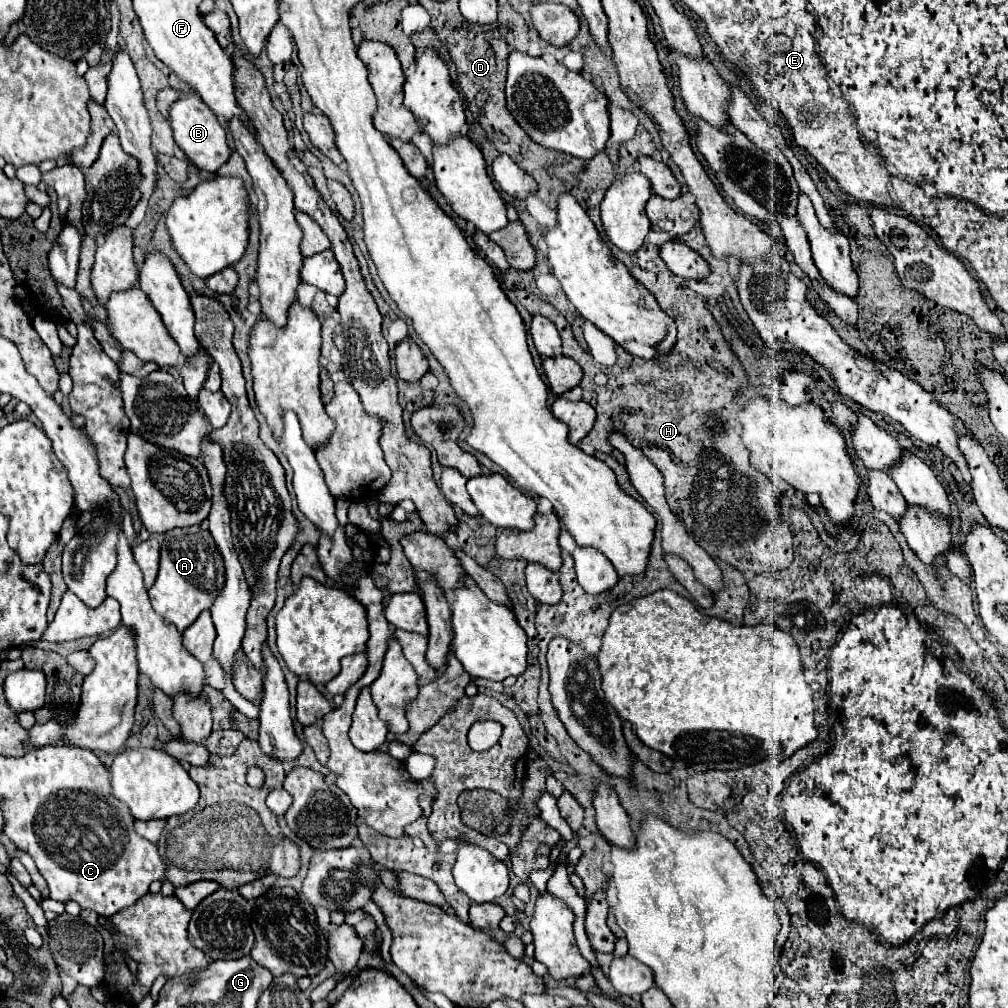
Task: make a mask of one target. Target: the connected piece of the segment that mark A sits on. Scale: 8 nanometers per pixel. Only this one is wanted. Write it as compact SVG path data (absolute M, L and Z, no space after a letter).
M208 524L190 528L176 528L166 532L160 556L160 572L154 586L148 590L152 608L176 624L178 632L184 632L202 610L208 610L214 598L224 588L224 562L214 538L208 532Z

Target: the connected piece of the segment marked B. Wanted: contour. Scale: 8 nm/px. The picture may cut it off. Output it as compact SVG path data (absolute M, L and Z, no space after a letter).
M196 92L180 96L172 104L172 108L170 108L170 124L172 124L172 130L174 130L176 144L182 148L182 152L188 156L188 160L196 168L206 170L210 174L216 174L216 170L222 164L226 164L226 160L230 158L232 150L228 146L226 130L220 126L218 118L210 112L210 108L202 102L202 98Z

